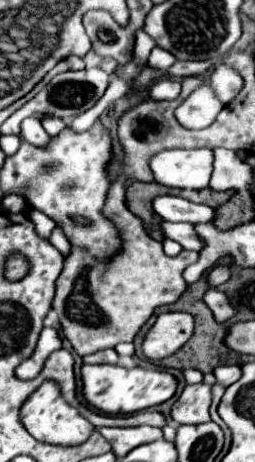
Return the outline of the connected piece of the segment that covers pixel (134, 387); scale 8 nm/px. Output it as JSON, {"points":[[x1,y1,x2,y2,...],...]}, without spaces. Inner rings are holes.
{"points":[[82,366,84,398,90,406,98,408,104,414,132,414,156,404,170,400,176,392,176,378,162,370,144,370,144,368,122,368,122,366]]}

